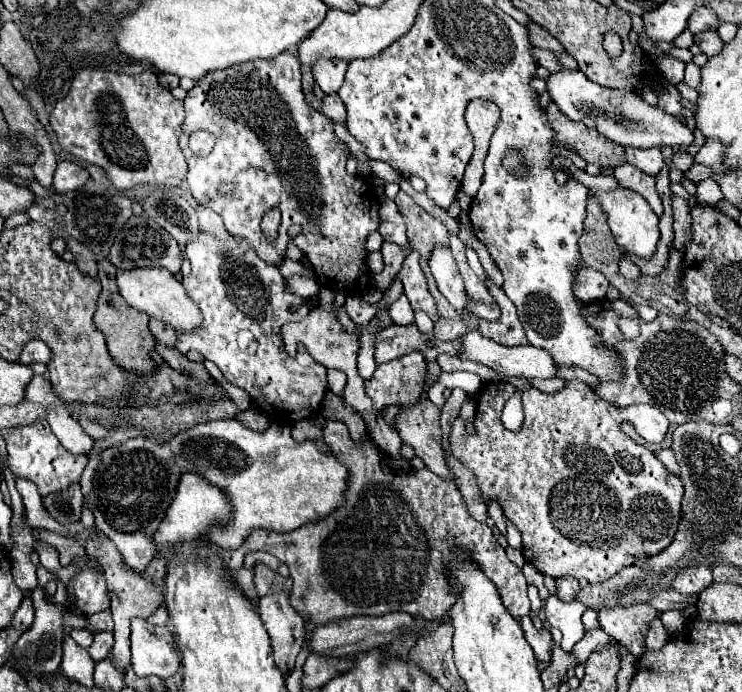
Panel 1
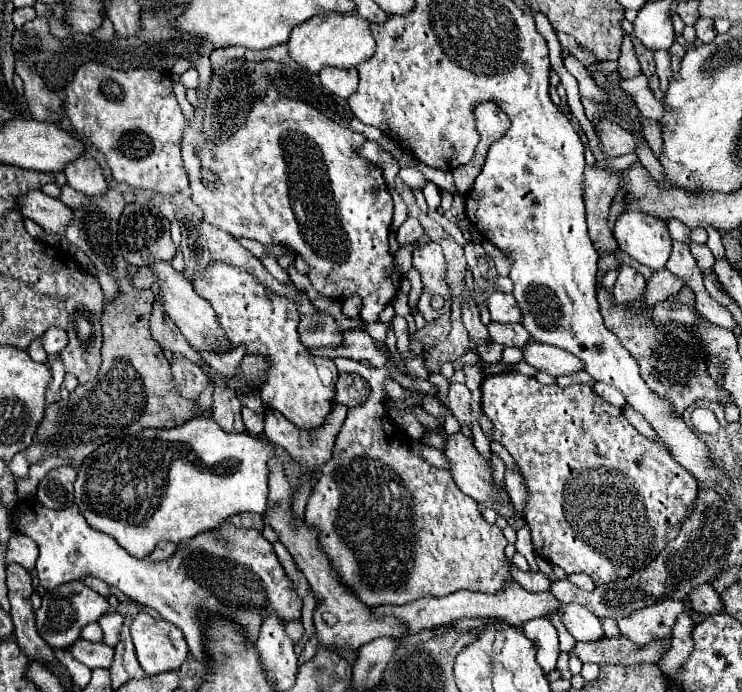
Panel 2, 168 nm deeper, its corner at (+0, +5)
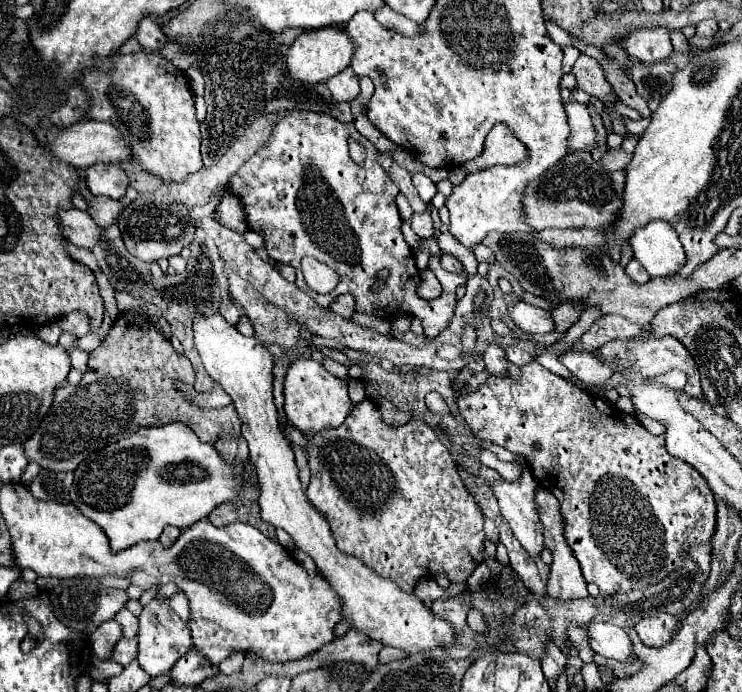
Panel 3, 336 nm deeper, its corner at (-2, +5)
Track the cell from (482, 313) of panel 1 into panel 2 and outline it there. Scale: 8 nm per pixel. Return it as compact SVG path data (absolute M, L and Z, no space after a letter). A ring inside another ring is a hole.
M493 293L489 295L489 313L491 321L497 323L521 323L521 309L517 309L517 301L513 295L507 293Z

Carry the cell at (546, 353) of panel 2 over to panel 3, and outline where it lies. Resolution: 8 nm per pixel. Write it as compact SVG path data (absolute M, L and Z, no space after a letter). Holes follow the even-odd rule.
M567 351L559 357L559 361L587 385L603 385L613 375L611 369L603 369L603 365L599 365L599 361L585 351Z

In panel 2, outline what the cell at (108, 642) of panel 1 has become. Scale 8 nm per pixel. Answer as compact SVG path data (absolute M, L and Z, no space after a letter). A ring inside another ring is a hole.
M105 613L101 619L99 619L99 625L105 633L105 643L115 647L119 641L121 641L121 627L125 623L125 617L119 615L119 613Z

